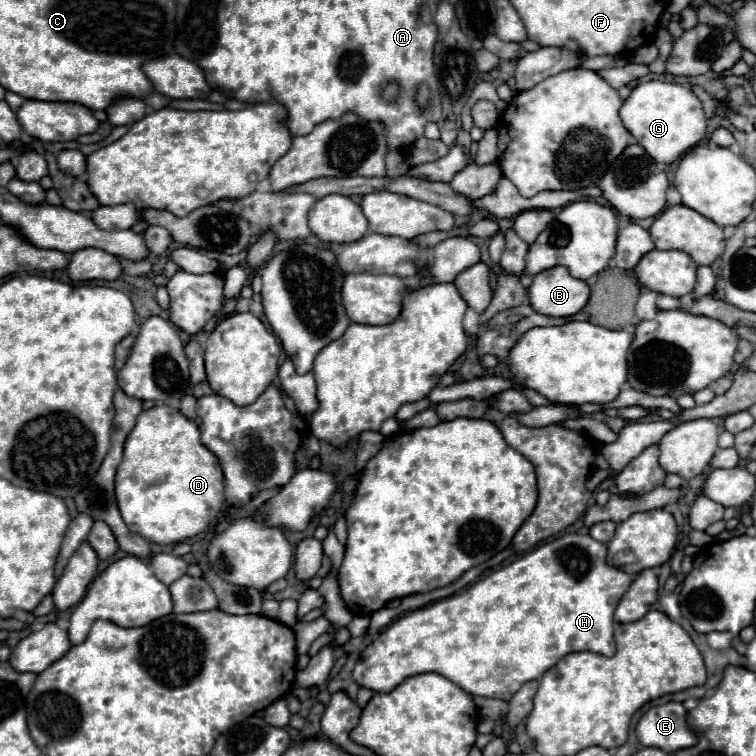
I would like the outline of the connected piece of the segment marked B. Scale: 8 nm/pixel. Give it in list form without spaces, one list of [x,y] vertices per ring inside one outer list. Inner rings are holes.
[[[554,266],[534,276],[528,296],[530,306],[538,314],[568,318],[584,308],[590,296],[590,288],[584,280],[572,278],[564,266]]]

